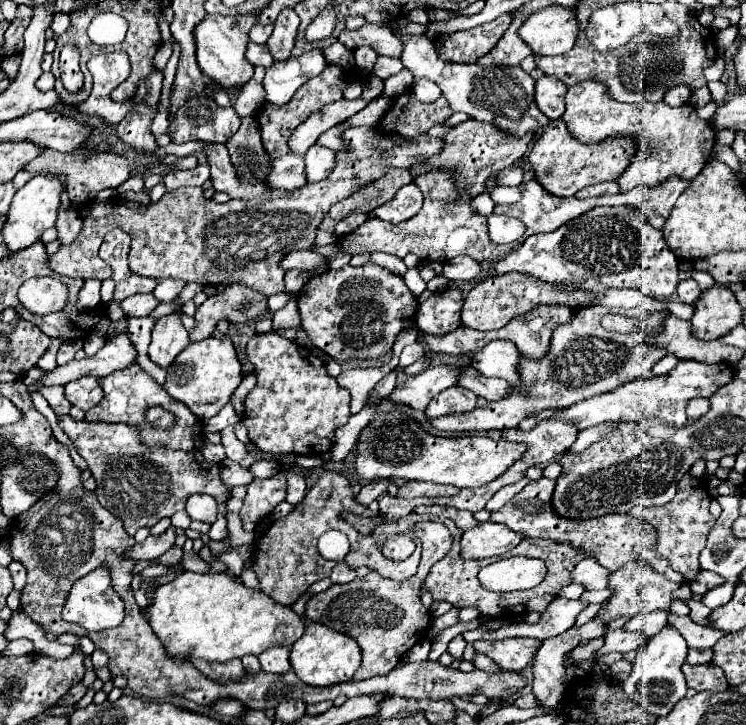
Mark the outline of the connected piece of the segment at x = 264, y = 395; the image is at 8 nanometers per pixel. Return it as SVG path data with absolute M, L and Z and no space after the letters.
M257 333L247 343L257 385L245 397L243 423L249 439L261 451L323 455L335 445L335 431L351 417L349 391L325 373L325 363L307 347L279 333Z

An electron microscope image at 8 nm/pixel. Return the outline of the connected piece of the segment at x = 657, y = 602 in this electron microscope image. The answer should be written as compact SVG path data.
M627 563L625 567L621 567L619 571L609 575L609 585L611 589L611 597L601 603L601 611L597 615L597 619L601 623L611 623L613 619L619 617L631 617L631 615L639 615L639 613L651 613L651 611L669 611L669 605L673 599L689 599L691 589L687 583L671 583L667 579L663 579L659 573L655 573L649 565L641 565L641 563Z

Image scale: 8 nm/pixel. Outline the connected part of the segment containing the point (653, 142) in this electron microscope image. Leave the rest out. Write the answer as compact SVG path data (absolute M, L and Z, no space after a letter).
M581 81L567 89L565 105L567 105L567 111L563 113L563 121L567 123L573 137L577 137L581 143L599 143L605 137L615 137L615 135L639 137L641 147L633 163L617 181L623 193L639 185L655 187L659 183L665 183L671 177L695 179L701 173L703 165L711 159L715 131L709 127L707 121L697 117L697 109L689 103L679 107L669 107L663 101L619 103L611 99L605 83Z

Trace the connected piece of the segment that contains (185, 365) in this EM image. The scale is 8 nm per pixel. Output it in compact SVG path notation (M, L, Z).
M207 337L197 343L189 343L177 359L169 365L167 381L163 389L177 401L185 403L199 421L207 421L221 411L221 407L229 401L235 387L241 383L241 363L237 361L235 347L229 339Z

